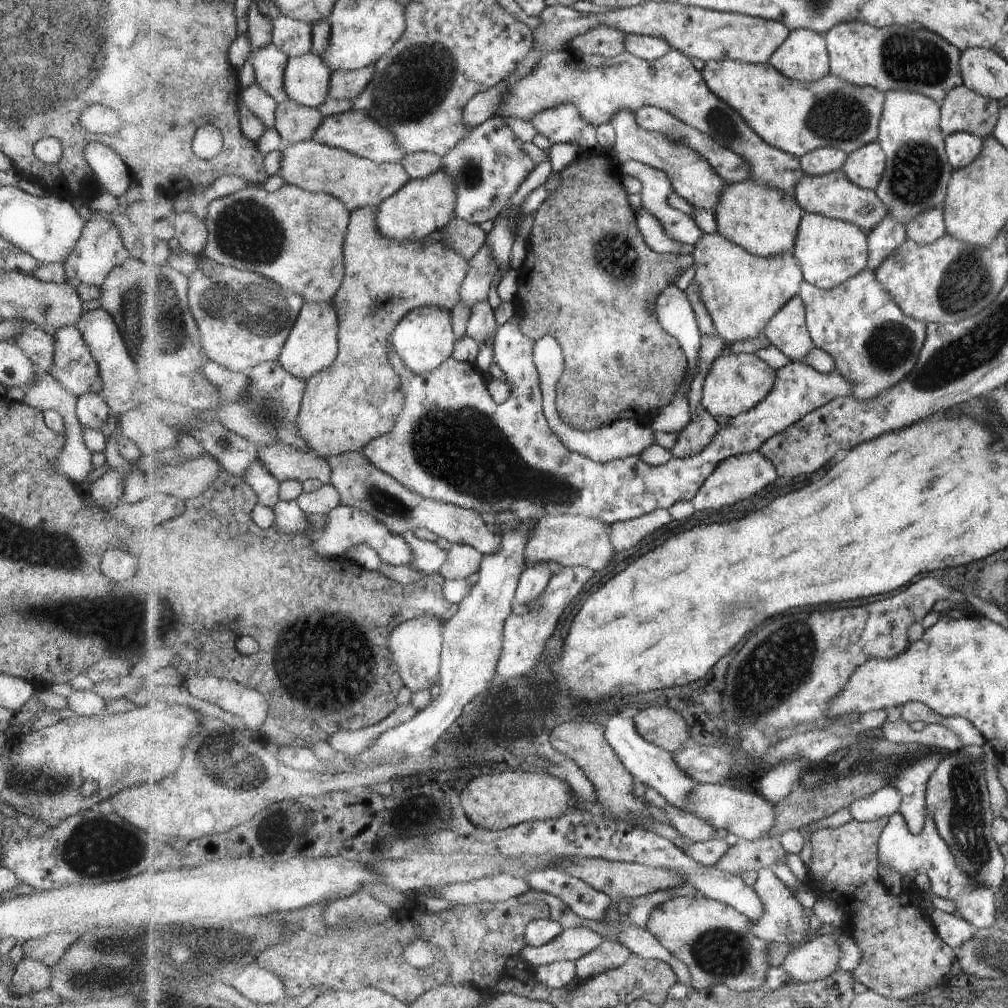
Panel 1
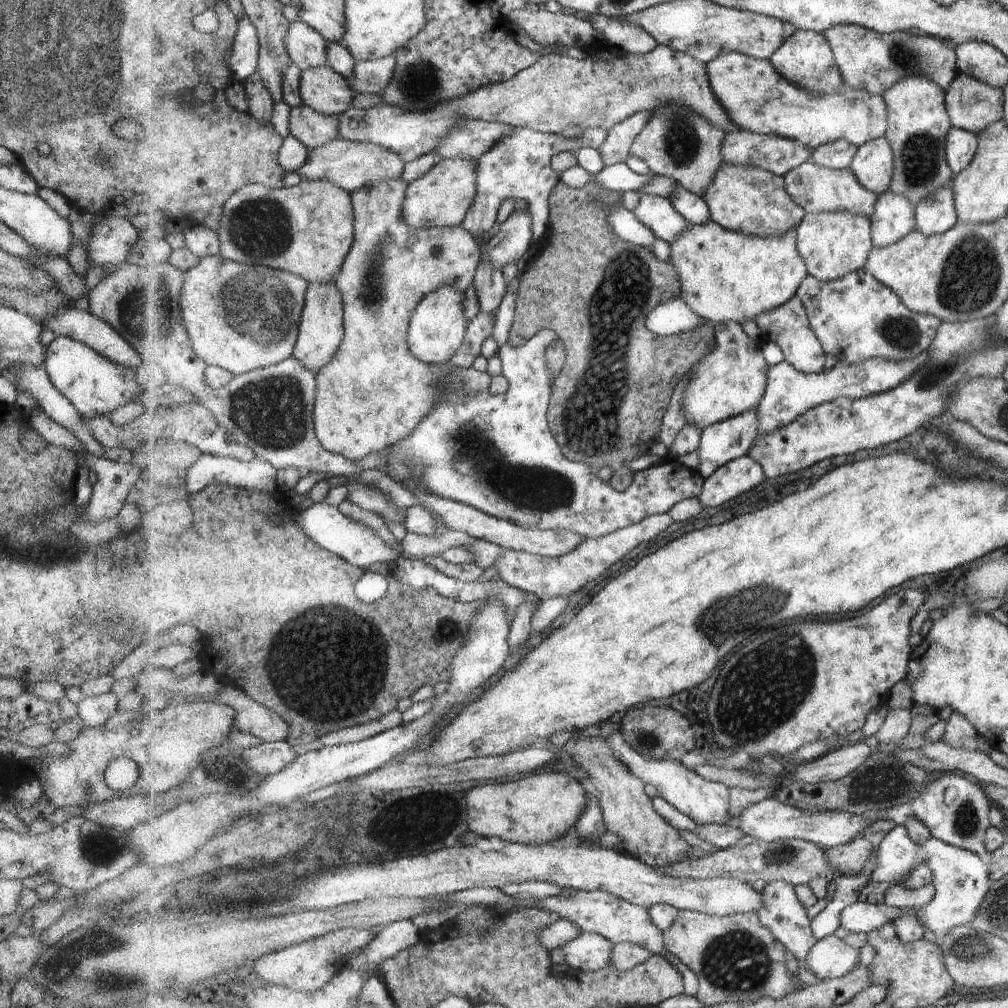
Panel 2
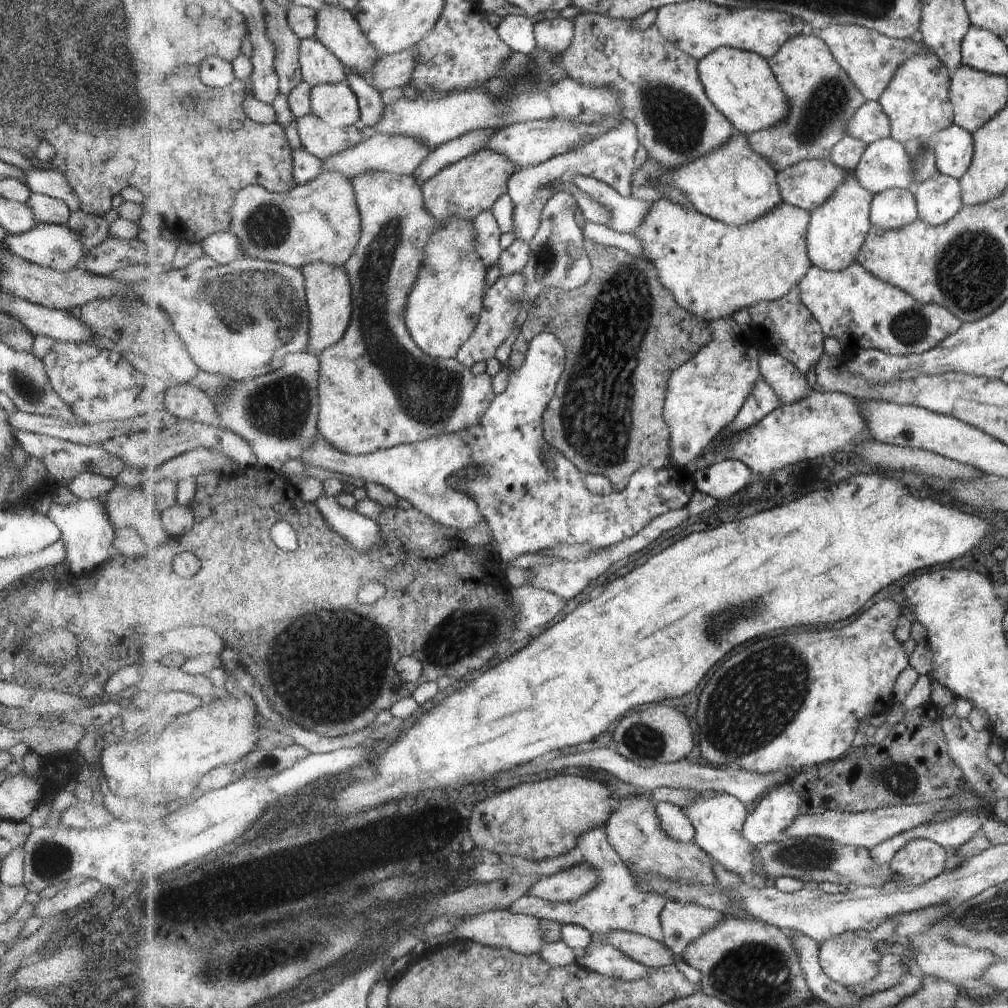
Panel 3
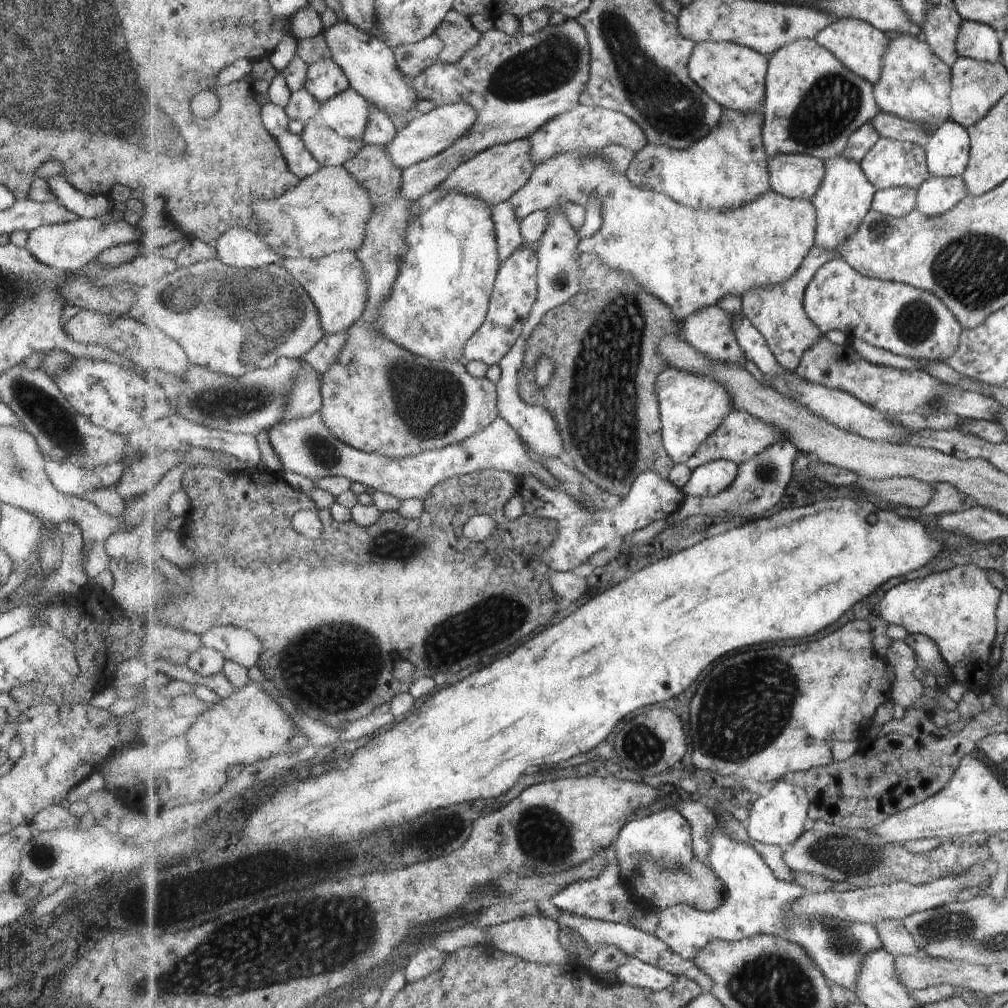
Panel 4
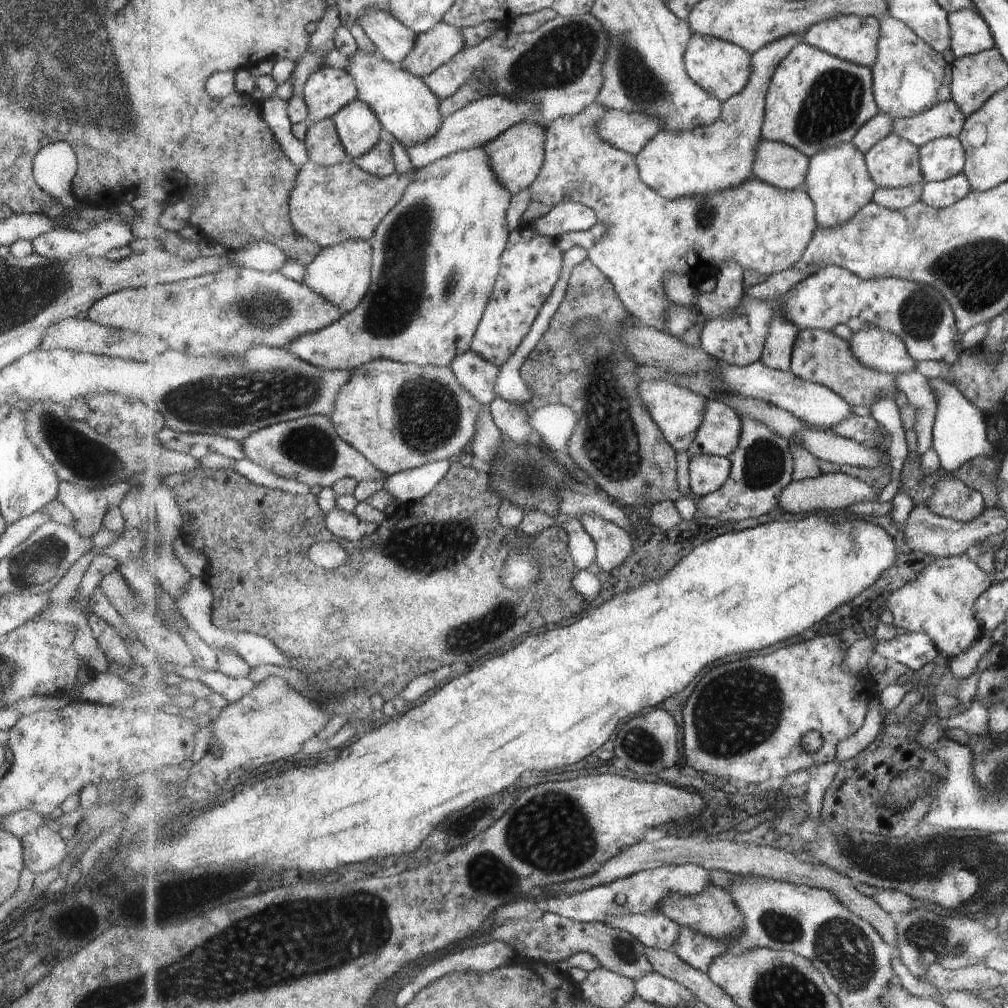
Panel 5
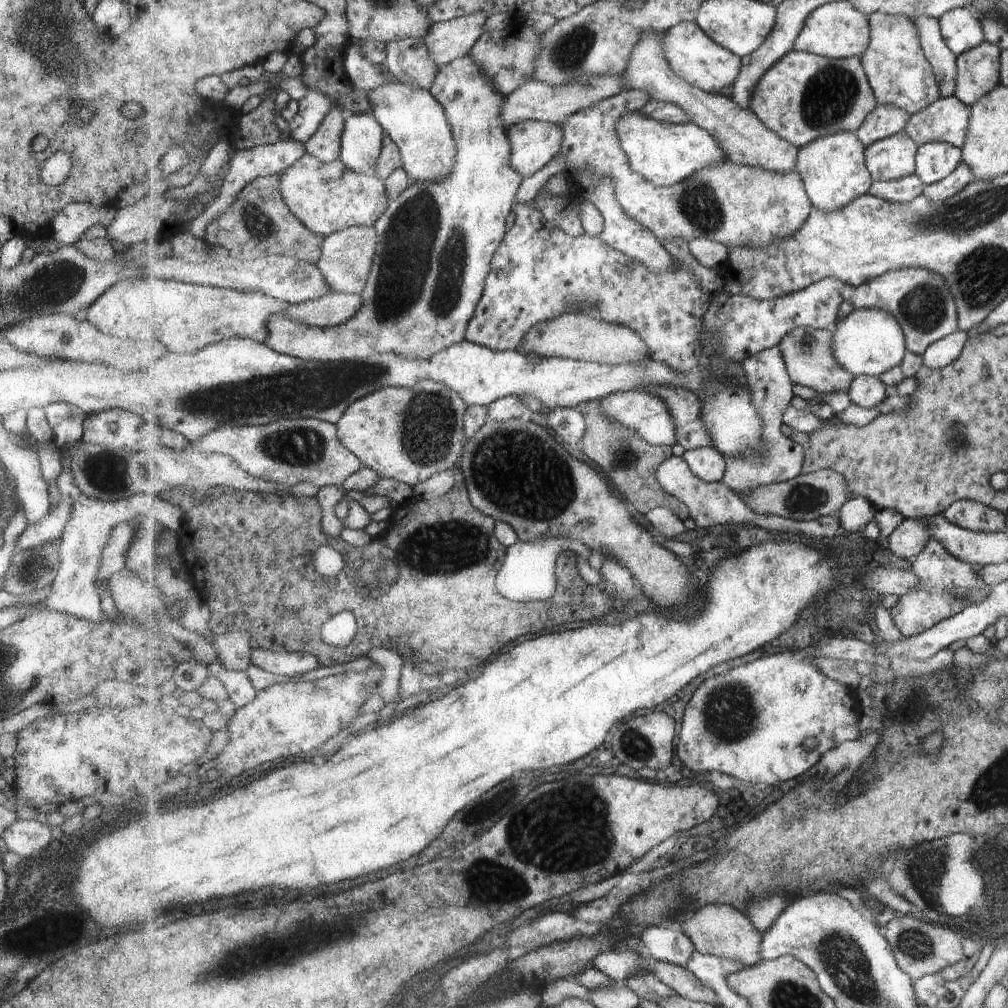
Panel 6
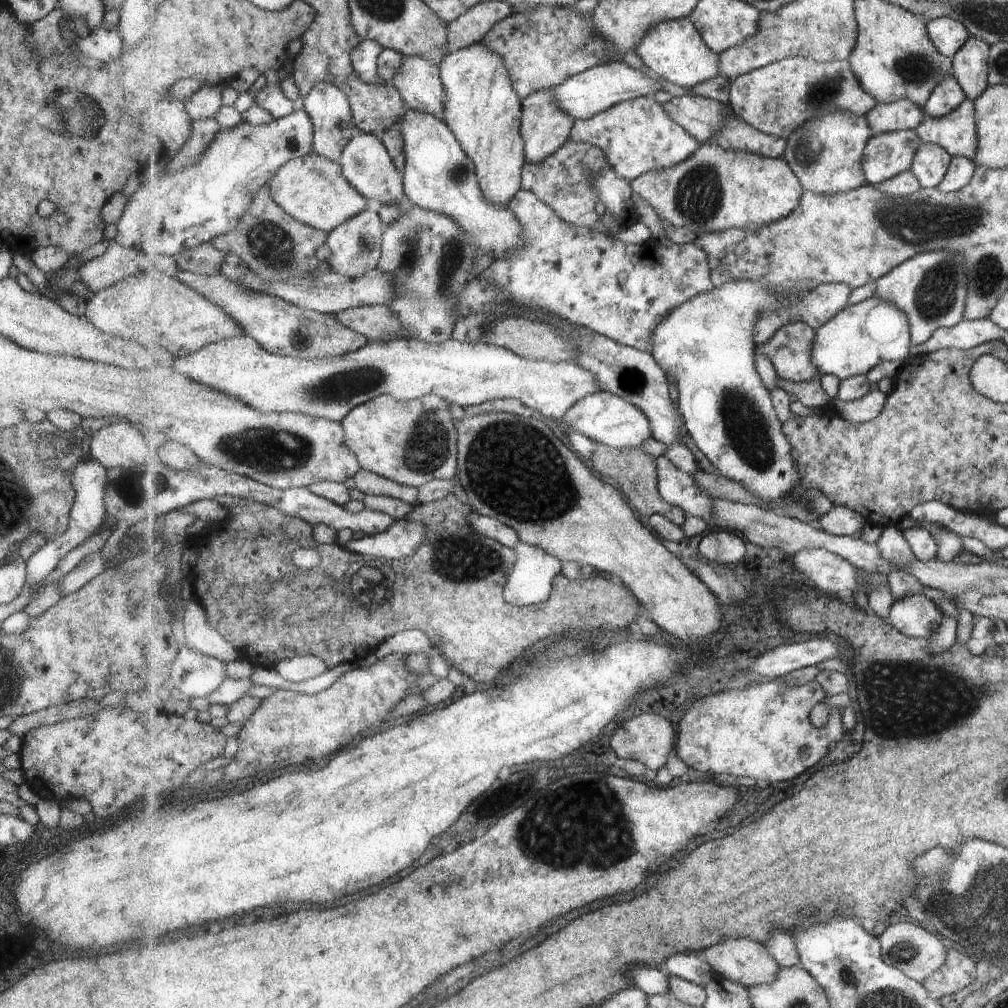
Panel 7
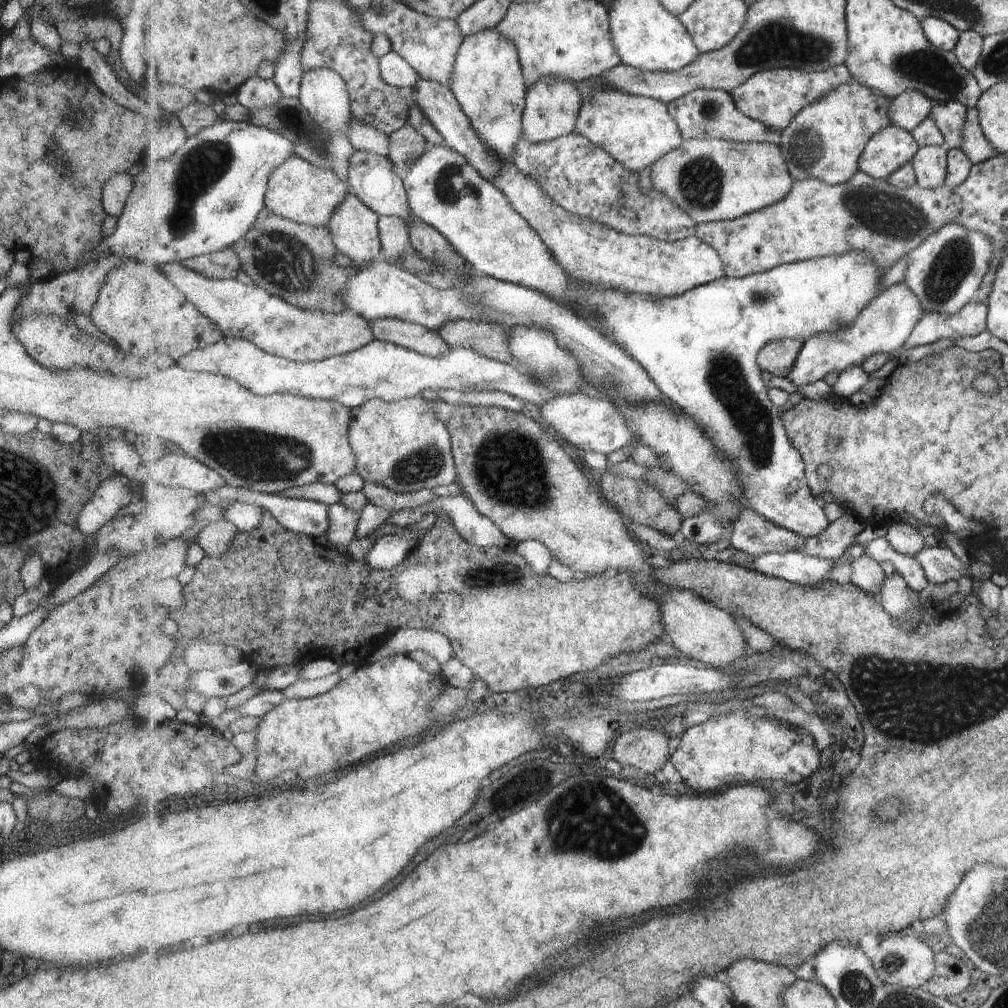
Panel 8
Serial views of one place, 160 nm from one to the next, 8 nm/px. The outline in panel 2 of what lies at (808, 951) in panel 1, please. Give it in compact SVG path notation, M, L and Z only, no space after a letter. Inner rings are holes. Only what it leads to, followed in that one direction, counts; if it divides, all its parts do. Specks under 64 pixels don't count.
M836 934L818 939L808 956L809 968L821 981L847 976L859 964L859 949Z

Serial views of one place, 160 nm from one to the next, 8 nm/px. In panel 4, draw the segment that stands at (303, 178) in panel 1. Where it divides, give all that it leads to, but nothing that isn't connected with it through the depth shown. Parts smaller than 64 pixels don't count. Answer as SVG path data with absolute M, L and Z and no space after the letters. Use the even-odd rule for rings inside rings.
M466 102L440 103L439 107L427 114L415 110L411 122L399 129L396 139L385 148L393 162L404 171L414 164L432 159L443 151L447 151L457 140L476 126L477 119L478 110Z

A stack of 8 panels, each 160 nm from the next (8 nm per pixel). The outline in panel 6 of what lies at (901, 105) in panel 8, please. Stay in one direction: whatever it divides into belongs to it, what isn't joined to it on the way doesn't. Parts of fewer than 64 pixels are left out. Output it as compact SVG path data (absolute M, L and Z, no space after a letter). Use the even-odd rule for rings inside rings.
M878 103L856 133L868 148L880 140L905 131L911 117L906 110L895 104Z

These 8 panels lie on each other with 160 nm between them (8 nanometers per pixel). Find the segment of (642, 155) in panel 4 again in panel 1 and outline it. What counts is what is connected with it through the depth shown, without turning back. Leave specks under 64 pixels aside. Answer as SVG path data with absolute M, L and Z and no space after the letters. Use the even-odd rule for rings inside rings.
M755 179L726 183L714 212L718 231L723 236L762 257L772 257L794 249L805 213L789 193Z

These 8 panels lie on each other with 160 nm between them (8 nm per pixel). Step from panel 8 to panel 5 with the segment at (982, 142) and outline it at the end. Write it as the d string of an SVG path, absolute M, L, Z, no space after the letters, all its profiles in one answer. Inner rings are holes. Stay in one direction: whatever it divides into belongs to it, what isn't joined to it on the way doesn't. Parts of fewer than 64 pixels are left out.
M949 100L923 114L895 119L893 133L923 148L937 138L956 138L963 131L964 118L960 108Z

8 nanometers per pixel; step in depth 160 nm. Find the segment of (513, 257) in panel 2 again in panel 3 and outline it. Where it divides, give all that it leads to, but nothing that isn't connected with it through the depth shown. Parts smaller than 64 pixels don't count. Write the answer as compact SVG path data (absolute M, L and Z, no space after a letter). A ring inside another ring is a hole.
M625 118L621 126L613 128L607 134L599 136L591 144L579 148L577 152L555 156L552 160L547 160L545 164L539 166L527 166L518 169L511 181L508 183L508 194L515 206L513 236L514 240L523 240L530 244L533 242L542 224L543 210L546 203L557 193L557 186L572 182L575 176L585 176L611 186L622 198L633 198L632 181L635 173L635 154L639 148L638 127L635 122Z

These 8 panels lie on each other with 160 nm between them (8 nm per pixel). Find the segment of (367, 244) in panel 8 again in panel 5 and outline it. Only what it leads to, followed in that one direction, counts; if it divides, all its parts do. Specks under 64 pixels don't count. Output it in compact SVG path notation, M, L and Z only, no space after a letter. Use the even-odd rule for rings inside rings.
M347 240L343 244L325 248L316 260L305 265L307 274L304 284L335 304L344 315L351 314L369 294L373 284L373 258L372 246L365 240Z

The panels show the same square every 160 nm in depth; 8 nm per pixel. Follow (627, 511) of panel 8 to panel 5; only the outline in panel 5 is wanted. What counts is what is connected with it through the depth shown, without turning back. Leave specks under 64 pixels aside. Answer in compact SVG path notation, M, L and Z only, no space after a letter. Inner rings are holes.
M587 258L573 270L563 304L521 368L521 377L534 396L530 408L539 409L559 402L575 410L579 422L568 445L571 459L602 491L625 507L635 506L641 498L654 503L677 502L683 498L677 484L675 449L665 439L641 398L637 376L641 364L617 344L619 332L635 324L612 281ZM585 317L595 317L601 322L601 330L591 338L591 344L581 344L577 338L577 326L585 322Z

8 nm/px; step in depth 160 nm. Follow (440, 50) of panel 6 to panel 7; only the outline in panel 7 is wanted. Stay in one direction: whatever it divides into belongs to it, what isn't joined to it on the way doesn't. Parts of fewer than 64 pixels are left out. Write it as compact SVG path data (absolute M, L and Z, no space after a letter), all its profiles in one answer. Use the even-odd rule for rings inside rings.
M485 1L471 7L448 26L448 54L481 43L488 32L513 14L512 6L505 1Z

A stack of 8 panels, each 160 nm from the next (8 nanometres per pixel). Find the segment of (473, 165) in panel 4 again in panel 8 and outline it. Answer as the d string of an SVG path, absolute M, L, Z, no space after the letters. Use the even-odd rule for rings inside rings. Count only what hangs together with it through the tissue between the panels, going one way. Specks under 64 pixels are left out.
M543 78L528 88L523 116L524 132L529 142L551 142L557 138L576 133L576 125L583 106L579 96L579 83L559 78Z

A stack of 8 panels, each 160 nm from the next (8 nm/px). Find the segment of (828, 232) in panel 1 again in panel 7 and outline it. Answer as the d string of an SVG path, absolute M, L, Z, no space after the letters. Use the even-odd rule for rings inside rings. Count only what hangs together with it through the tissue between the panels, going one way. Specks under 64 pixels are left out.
M843 109L829 111L808 120L788 136L784 159L792 165L806 191L834 195L868 182L862 164L865 147L872 138L872 126L866 116Z

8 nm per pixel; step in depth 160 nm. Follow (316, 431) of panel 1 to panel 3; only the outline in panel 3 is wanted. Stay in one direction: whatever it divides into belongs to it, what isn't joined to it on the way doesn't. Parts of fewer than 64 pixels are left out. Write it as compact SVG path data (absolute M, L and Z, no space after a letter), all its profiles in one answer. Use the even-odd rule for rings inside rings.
M365 172L355 176L351 182L356 192L362 228L360 244L344 265L351 284L353 313L344 340L318 356L318 428L321 436L339 452L357 456L454 435L465 428L477 426L495 400L493 377L487 372L473 373L456 359L437 360L428 356L417 347L405 324L409 296L421 272L429 268L425 265L425 248L437 228L441 228L441 223L425 208L421 185L415 181L415 176Z

